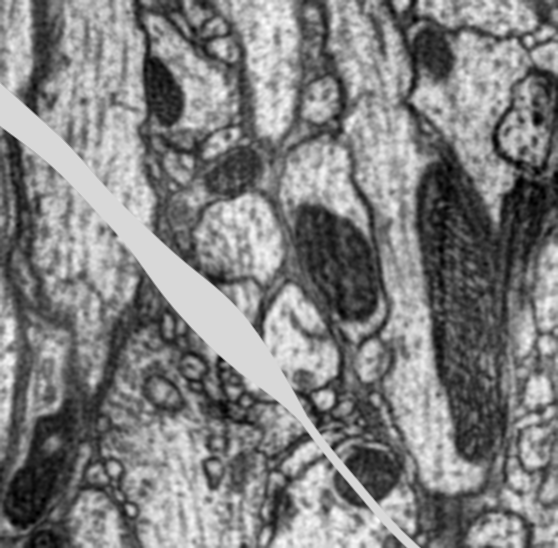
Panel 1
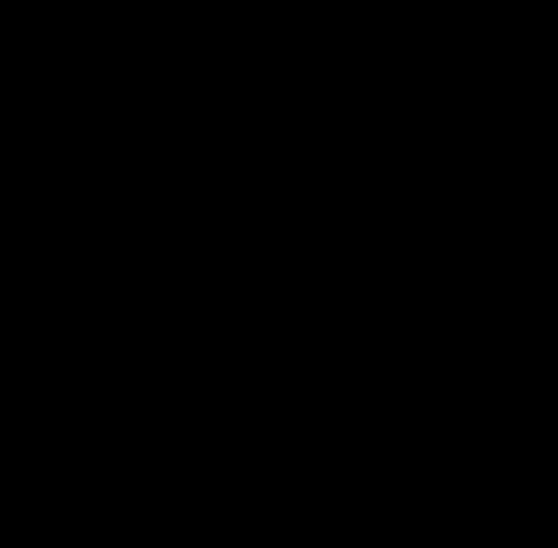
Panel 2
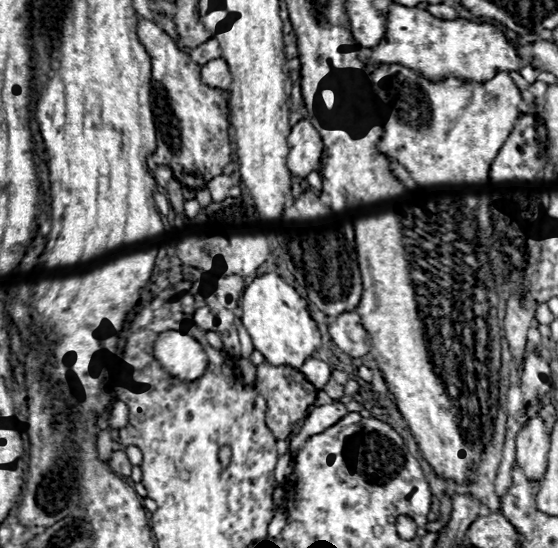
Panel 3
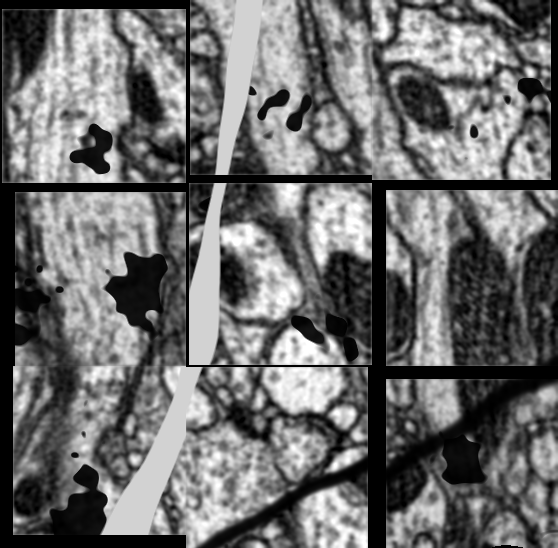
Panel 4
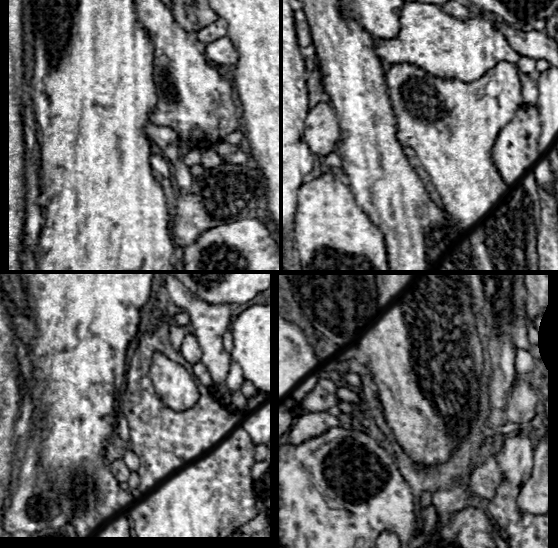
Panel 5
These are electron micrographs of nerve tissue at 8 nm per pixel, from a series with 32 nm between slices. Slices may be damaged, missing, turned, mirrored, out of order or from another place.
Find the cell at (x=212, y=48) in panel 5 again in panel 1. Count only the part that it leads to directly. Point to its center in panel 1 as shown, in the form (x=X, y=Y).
(x=222, y=47)

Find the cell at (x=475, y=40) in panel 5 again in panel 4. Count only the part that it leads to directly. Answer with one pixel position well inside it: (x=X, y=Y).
(x=470, y=52)

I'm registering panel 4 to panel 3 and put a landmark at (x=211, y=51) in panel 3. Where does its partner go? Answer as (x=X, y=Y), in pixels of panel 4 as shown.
(x=198, y=21)

